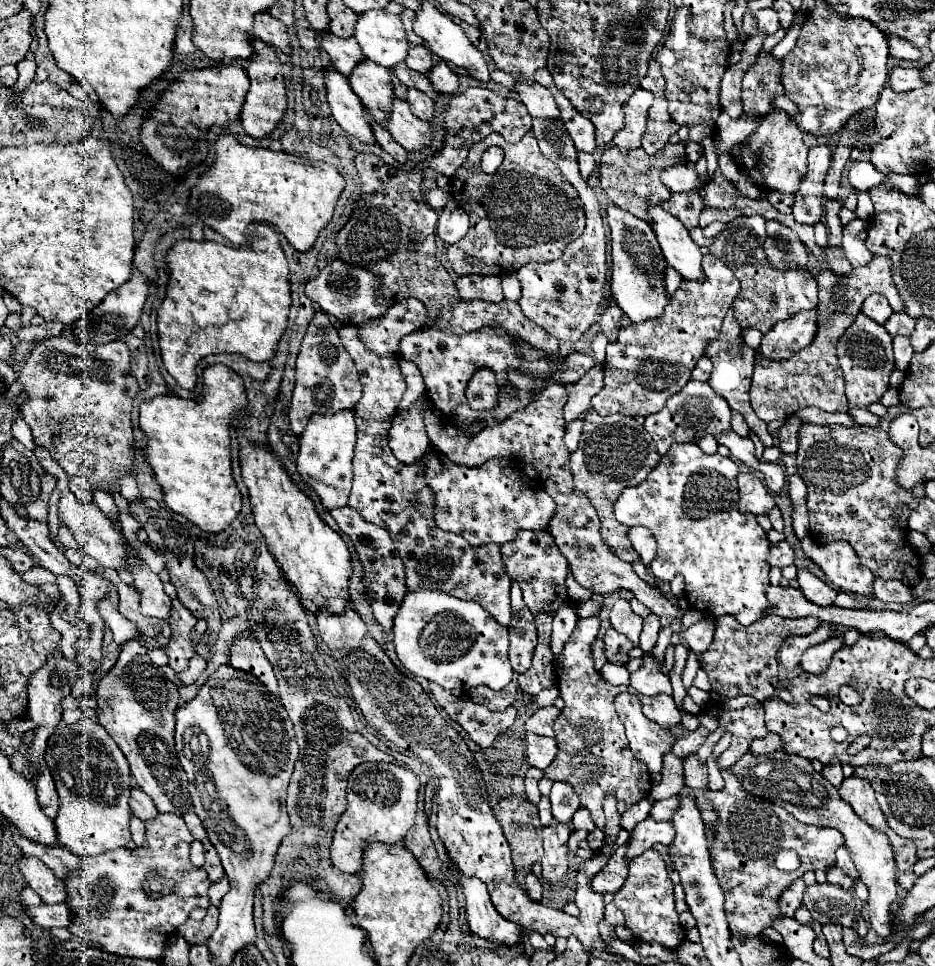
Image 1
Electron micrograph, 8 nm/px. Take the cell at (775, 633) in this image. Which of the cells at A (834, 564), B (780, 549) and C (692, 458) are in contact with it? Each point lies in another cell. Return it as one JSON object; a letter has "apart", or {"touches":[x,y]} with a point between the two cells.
{"A":"apart","B":"apart","C":{"touches":[738,620]}}

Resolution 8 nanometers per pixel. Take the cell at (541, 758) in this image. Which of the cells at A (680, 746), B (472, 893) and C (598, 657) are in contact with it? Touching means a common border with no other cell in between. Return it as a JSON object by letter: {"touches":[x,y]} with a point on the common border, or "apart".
{"A":"apart","B":"apart","C":"apart"}

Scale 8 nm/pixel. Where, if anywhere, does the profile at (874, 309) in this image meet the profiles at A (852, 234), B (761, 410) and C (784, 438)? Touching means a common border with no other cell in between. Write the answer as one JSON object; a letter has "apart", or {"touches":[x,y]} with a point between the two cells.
{"A":"apart","B":{"touches":[880,295]},"C":"apart"}

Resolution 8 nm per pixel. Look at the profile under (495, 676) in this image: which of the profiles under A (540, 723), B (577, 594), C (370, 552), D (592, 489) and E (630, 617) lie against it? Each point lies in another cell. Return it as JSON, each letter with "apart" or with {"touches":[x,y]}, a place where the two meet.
{"A":"apart","B":"apart","C":{"touches":[396,611]},"D":"apart","E":"apart"}

